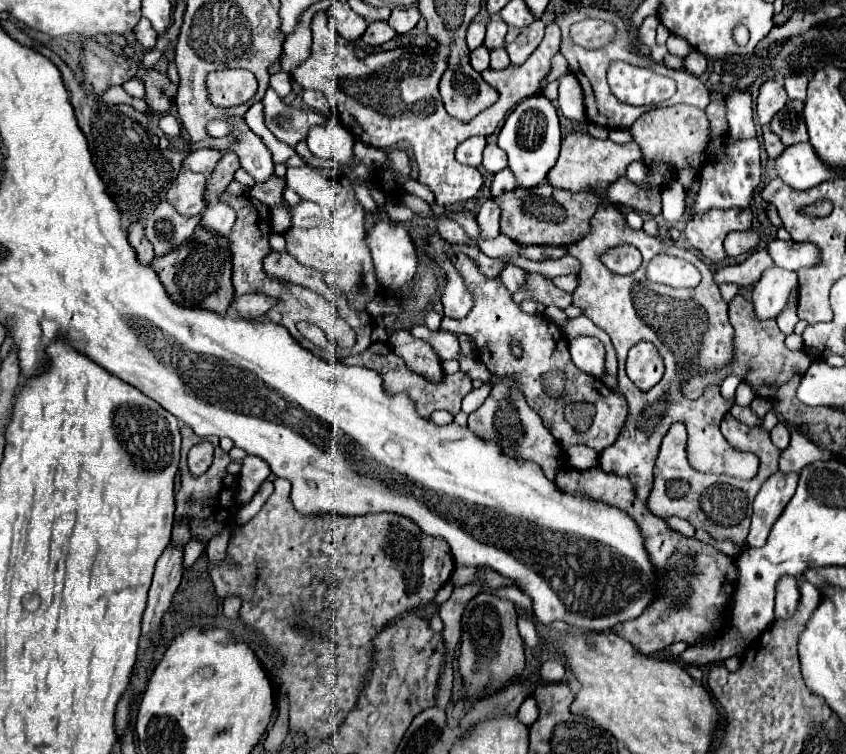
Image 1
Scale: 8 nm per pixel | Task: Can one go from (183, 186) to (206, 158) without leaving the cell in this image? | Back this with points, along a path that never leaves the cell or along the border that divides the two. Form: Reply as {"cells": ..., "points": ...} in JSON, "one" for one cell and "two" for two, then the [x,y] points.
{"cells":"two","points":[[181,167],[191,170],[192,172],[205,174],[208,177]]}

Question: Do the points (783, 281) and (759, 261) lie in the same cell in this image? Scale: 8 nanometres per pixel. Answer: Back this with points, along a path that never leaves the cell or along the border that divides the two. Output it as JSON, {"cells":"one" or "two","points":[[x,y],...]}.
{"cells":"two","points":[[751,289],[753,285],[756,285],[758,283],[758,280],[760,280],[762,274],[766,270],[768,270],[768,268],[771,268],[775,265]]}

